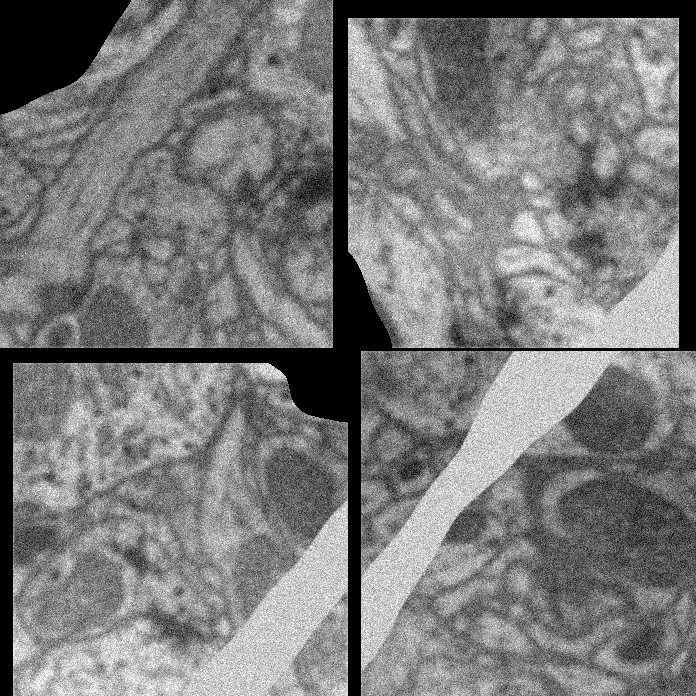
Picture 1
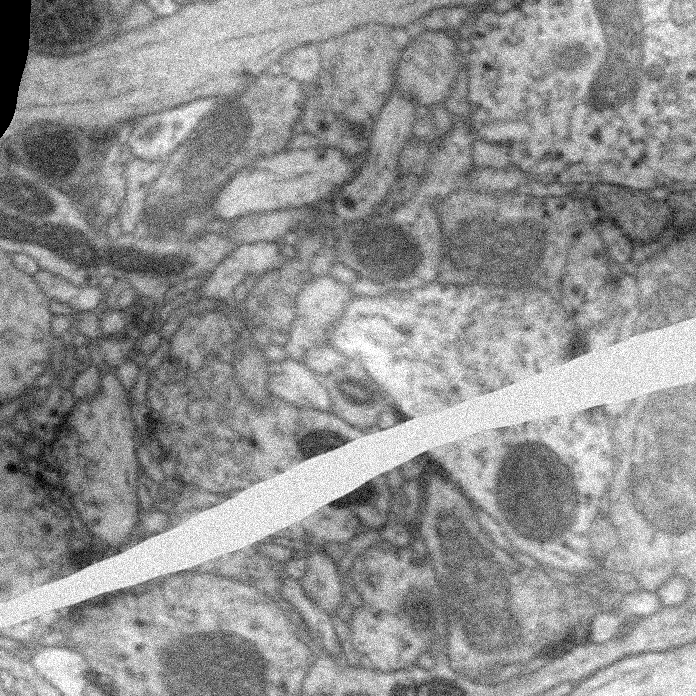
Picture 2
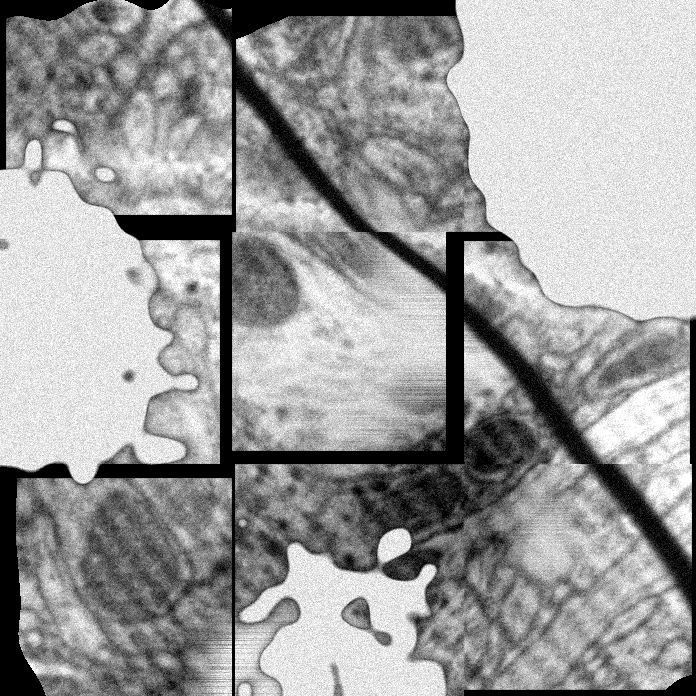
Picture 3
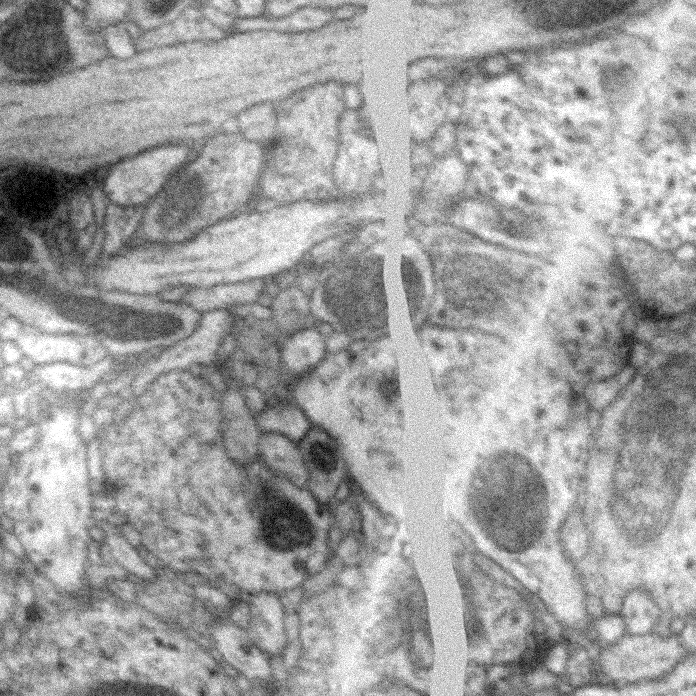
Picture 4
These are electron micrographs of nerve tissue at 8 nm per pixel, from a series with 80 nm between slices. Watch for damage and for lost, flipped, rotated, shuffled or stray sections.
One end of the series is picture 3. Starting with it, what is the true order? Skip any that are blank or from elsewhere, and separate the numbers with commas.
3, 4, 2, 1

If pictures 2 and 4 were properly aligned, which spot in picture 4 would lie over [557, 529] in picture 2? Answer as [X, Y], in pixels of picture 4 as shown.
[529, 542]

